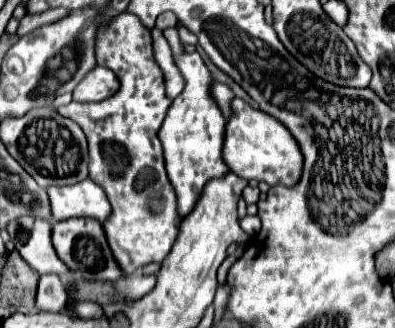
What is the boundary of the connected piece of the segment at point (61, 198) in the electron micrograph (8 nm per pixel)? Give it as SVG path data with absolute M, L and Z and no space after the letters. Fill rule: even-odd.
M84 179L66 187L52 185L52 189L46 191L54 221L64 221L70 217L94 217L104 223L112 211L106 193L92 179Z

